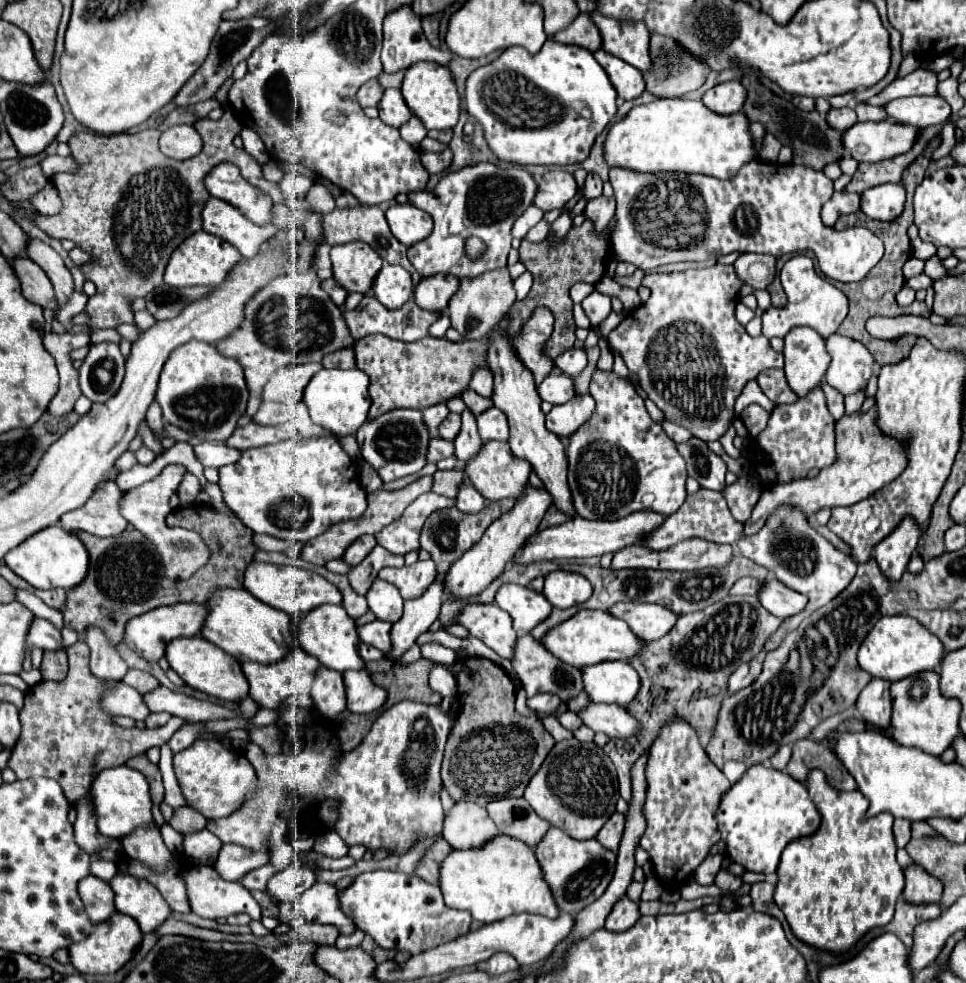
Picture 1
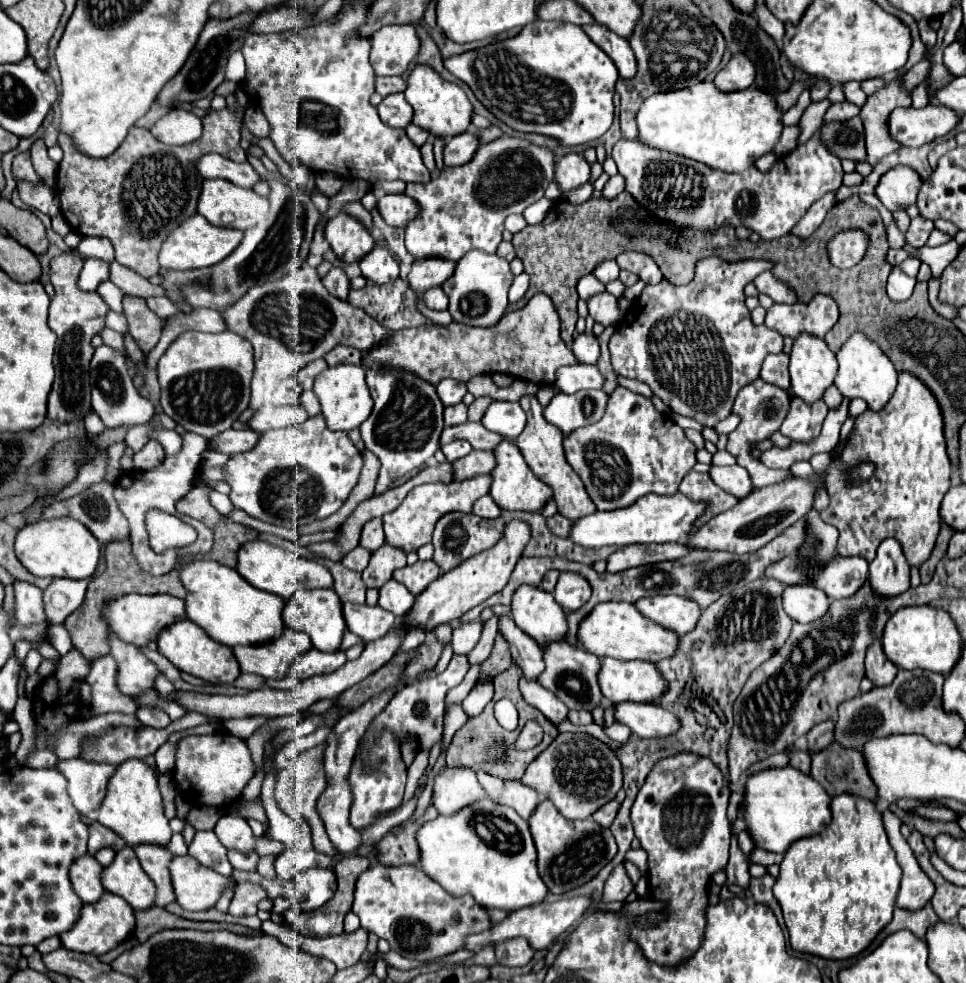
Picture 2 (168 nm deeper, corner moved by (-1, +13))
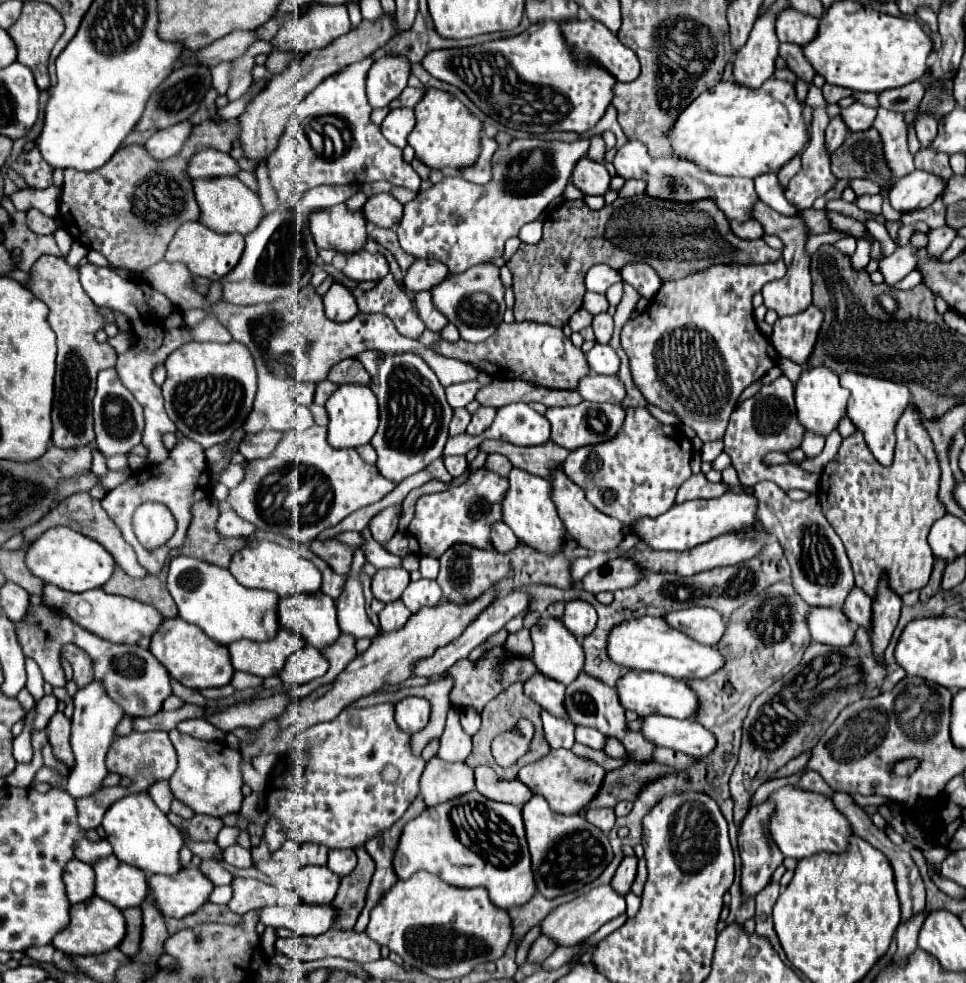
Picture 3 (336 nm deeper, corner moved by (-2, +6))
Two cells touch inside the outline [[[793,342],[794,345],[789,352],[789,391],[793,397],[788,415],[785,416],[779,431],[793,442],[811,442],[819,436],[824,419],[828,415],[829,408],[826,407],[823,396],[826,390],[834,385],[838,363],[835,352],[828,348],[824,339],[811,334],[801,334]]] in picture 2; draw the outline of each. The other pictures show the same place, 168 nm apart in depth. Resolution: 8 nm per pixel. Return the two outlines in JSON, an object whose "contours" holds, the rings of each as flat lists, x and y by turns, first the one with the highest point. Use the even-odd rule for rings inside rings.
{"contours":[[[801,334,799,338,793,340,791,351,789,352,789,373,791,378,791,395,800,398,806,404,814,404,818,400,823,400,826,390,834,385,834,379,838,373,838,363,835,352,828,348,824,339,816,338,811,334]],[[793,396,779,431,793,442,811,442,819,436,828,411,824,400,811,405]]]}

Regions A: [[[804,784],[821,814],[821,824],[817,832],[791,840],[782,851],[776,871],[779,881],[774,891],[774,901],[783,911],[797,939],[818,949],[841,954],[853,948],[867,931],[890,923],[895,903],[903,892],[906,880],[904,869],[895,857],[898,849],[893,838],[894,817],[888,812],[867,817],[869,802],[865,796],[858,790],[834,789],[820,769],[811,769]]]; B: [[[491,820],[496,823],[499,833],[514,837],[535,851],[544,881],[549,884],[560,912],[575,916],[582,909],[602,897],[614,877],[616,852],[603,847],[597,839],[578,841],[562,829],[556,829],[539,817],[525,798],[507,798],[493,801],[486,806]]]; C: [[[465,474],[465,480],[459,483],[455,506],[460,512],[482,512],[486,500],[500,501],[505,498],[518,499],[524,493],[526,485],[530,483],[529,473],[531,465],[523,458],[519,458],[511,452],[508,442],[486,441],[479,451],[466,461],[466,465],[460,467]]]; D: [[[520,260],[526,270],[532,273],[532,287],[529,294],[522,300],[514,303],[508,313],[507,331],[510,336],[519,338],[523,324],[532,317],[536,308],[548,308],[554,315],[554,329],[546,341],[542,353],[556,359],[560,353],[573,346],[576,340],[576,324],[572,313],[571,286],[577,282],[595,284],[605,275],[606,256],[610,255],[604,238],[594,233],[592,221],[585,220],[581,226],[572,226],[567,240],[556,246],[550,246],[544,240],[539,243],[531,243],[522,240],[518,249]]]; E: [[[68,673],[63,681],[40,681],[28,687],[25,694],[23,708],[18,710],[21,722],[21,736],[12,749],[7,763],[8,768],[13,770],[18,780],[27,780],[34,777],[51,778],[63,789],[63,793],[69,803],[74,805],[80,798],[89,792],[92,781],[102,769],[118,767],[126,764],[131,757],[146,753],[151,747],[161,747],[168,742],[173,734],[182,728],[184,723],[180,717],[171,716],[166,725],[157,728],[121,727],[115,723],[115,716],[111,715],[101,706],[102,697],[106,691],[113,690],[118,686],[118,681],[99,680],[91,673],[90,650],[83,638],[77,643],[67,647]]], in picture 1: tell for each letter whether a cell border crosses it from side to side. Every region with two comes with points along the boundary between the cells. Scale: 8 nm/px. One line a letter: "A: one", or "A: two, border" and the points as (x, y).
A: one
B: two, border (551, 827), (535, 846), (535, 849)
C: two, border (465, 479), (476, 489), (486, 499)
D: one
E: one

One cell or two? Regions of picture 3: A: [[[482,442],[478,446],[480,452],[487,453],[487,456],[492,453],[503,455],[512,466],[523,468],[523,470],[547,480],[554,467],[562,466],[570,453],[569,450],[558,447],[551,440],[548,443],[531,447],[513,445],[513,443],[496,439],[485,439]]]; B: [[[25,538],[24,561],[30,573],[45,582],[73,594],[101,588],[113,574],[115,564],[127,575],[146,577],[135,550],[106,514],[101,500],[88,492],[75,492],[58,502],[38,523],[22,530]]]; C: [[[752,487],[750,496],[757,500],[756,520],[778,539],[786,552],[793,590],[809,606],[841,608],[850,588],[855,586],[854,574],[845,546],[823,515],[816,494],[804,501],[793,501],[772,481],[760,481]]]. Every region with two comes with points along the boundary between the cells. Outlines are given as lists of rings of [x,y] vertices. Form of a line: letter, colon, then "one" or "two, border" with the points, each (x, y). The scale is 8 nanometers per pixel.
A: one
B: two, border (25, 545), (47, 528), (63, 524), (96, 540), (116, 563)
C: one

